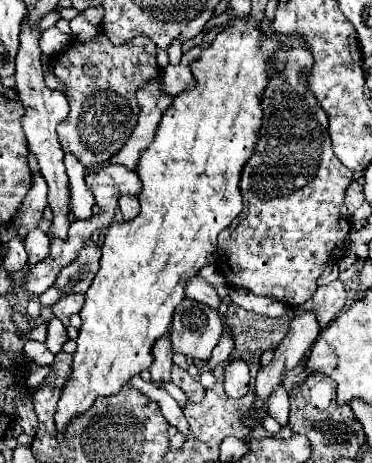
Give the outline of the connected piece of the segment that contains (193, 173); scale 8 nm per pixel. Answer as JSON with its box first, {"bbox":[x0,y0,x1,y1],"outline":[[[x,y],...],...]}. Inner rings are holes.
{"bbox":[55,17,279,441],"outline":[[[253,17],[231,21],[191,65],[197,87],[179,93],[163,113],[155,141],[145,149],[137,167],[143,183],[143,191],[139,193],[141,213],[133,221],[113,223],[107,229],[101,245],[99,271],[85,293],[85,305],[79,313],[83,325],[77,337],[77,351],[73,353],[71,375],[63,385],[55,413],[57,441],[65,441],[67,425],[73,417],[85,413],[97,397],[117,395],[131,377],[149,369],[155,341],[169,333],[173,313],[185,299],[183,281],[215,261],[217,235],[229,227],[243,209],[239,177],[245,161],[253,155],[257,131],[261,127],[261,93],[269,81],[265,67],[277,47],[279,41],[263,35]]]}

